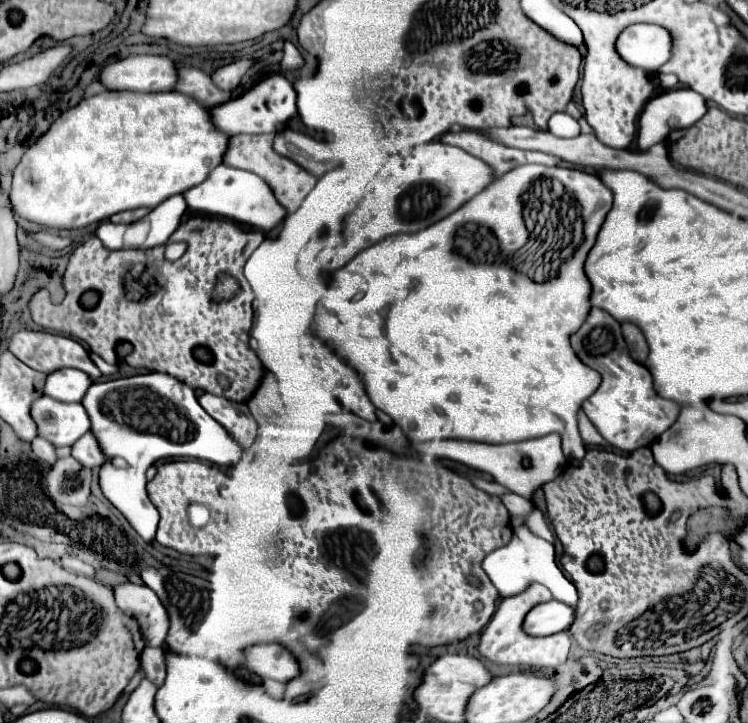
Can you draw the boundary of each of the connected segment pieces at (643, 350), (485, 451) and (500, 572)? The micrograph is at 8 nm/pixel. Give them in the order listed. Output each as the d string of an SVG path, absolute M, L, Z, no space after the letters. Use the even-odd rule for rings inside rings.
M623 322L621 324L621 330L623 330L623 336L625 336L625 342L629 346L631 356L637 362L643 364L647 360L647 354L649 354L649 348L647 348L647 342L645 342L643 332L635 324L629 324L629 322Z
M549 434L541 438L531 438L527 442L511 442L511 444L483 444L483 442L459 442L459 440L431 440L431 442L411 442L411 448L419 456L435 456L435 458L447 458L453 462L459 462L467 468L485 472L495 478L495 482L503 484L511 492L529 498L537 488L541 488L545 482L551 482L551 478L557 478L561 468L565 466L565 456L561 452L561 436ZM529 458L529 466L523 464L523 460Z
M527 526L515 528L513 532L515 532L513 534L513 540L505 548L499 548L499 550L491 552L483 560L483 570L487 572L487 576L491 578L491 582L499 590L499 594L503 598L515 596L515 594L527 590L527 586L531 586L533 582L539 582L539 584L543 584L543 586L547 586L551 590L551 594L553 594L555 600L565 602L565 604L569 604L569 606L575 608L577 606L577 590L563 576L563 572L557 568L553 546L547 540L531 534L531 530Z

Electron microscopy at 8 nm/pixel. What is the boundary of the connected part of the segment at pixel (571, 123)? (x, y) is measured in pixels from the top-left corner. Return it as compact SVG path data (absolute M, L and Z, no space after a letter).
M557 112L549 118L549 132L559 138L575 138L579 130L579 122L565 112Z

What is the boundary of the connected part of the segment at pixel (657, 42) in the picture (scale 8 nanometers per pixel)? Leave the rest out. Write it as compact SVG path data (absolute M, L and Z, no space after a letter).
M633 24L625 28L617 40L619 56L637 68L657 72L671 58L671 32L657 24Z

